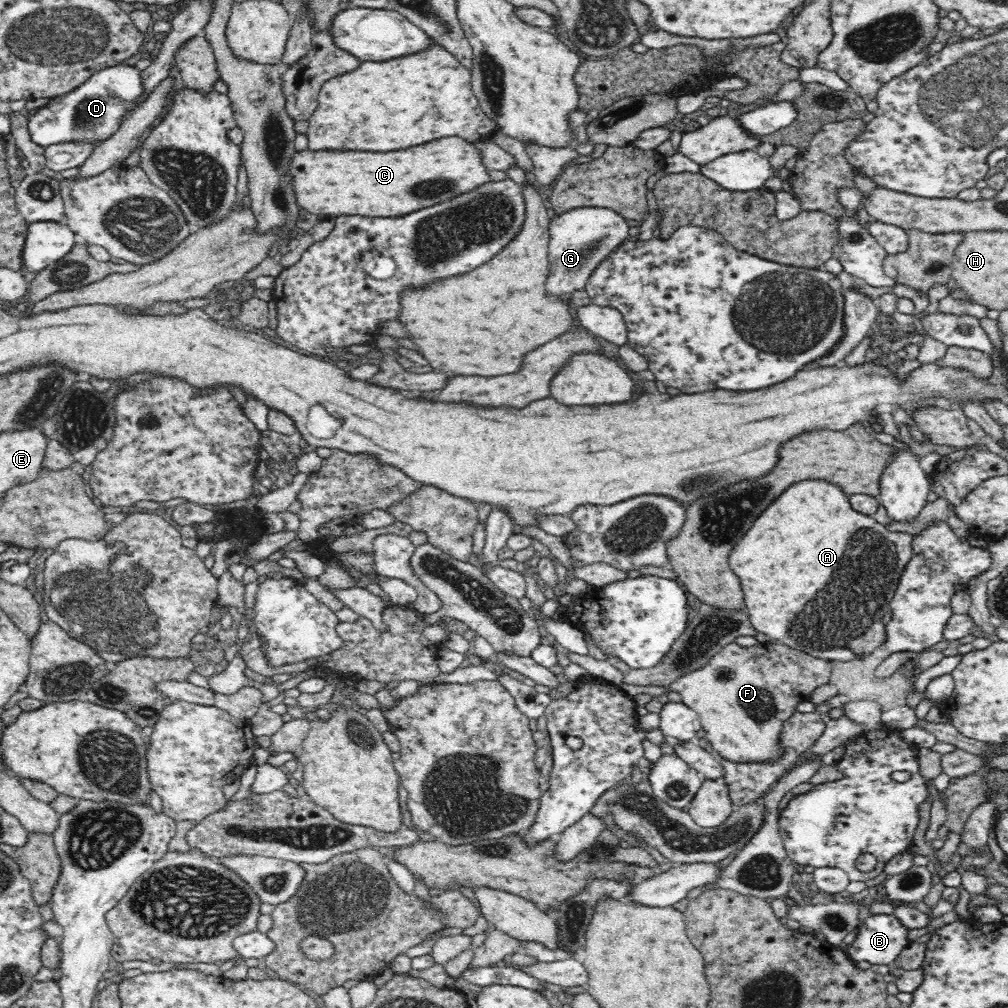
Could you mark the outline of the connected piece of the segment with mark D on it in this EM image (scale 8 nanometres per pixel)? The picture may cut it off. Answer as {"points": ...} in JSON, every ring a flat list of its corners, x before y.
{"points":[[116,65,92,74,84,84,70,90,65,97,54,97,45,107,29,118,28,131,32,141,44,148,57,142,82,139,106,140,117,131,126,114,134,110,135,100,141,93,140,71,134,66]]}

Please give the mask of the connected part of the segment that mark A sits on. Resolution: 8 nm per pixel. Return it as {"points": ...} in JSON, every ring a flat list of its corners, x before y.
{"points":[[800,482,786,490,764,514,752,524,752,528,746,531,744,538,739,540,732,548,729,556,729,565,732,571,740,579,741,591,745,604,745,612,755,632,762,632,774,641,781,641,786,646,798,649,800,652,829,661,848,662,854,658,872,654,878,646,885,644,887,634,885,626,880,620,889,612,889,600,895,593,897,582,903,573,908,560,911,559,910,533,890,532,884,525,874,520,873,516,860,514,852,510,848,498,832,484,828,482]]}

